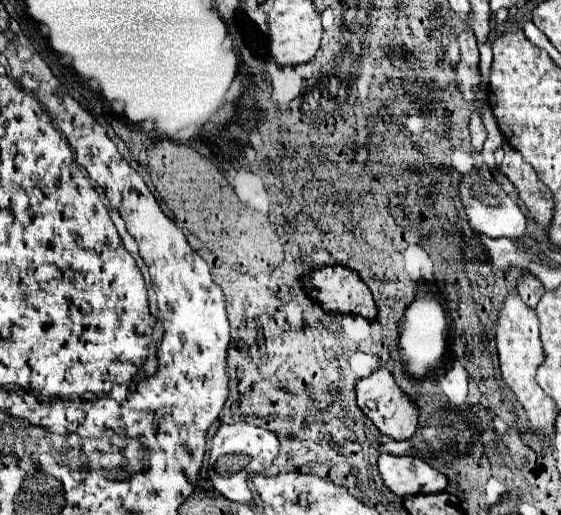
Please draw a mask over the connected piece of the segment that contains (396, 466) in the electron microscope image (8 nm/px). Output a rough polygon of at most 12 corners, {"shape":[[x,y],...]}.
{"shape":[[383,452],[383,482],[401,498],[443,492],[449,484],[417,456]]}

